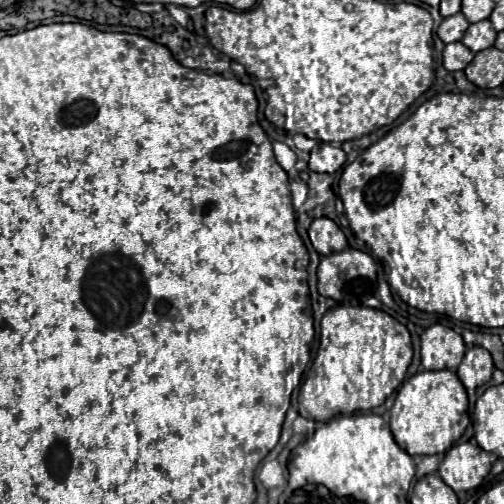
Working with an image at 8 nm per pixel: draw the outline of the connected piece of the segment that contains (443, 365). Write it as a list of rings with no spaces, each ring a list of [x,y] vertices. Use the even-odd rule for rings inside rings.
[[[435,323],[421,335],[421,363],[425,369],[455,371],[465,355],[465,341],[451,327]]]

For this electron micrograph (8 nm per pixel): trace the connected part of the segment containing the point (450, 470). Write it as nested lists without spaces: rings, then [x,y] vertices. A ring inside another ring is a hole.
[[[471,441],[453,445],[439,465],[441,479],[453,491],[469,491],[479,487],[489,471],[491,455]]]

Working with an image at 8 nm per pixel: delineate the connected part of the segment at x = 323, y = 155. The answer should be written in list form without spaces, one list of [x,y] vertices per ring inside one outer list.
[[[319,141],[311,149],[311,159],[309,159],[309,169],[317,173],[335,173],[339,171],[347,161],[347,155],[341,147],[333,147],[331,143]]]

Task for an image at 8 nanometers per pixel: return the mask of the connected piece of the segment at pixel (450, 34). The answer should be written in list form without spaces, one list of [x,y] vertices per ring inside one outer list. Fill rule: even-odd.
[[[457,13],[457,15],[451,15],[451,17],[445,17],[443,23],[439,25],[437,29],[437,35],[443,43],[453,43],[453,41],[461,41],[465,31],[469,27],[469,21],[465,19],[463,13]]]

